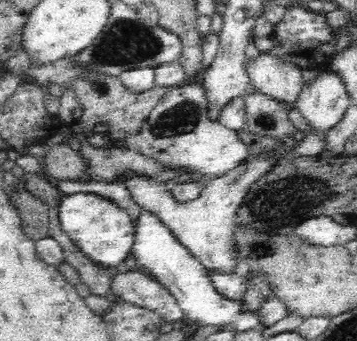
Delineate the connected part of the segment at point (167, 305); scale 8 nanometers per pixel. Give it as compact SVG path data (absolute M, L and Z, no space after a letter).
M113 272L113 294L119 296L123 302L133 306L151 310L163 318L165 324L185 322L185 314L179 308L175 296L165 290L163 284L155 282L151 276L143 276L141 272Z

